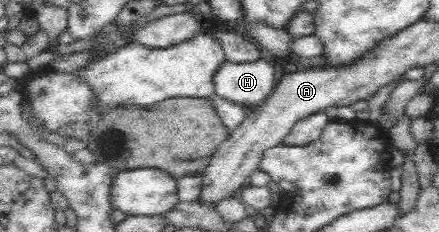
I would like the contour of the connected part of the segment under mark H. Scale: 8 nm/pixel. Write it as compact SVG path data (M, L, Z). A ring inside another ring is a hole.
M266 56L258 58L254 62L228 62L226 60L226 62L222 62L218 66L218 70L215 70L214 76L212 76L214 95L236 104L243 104L245 108L251 109L262 102L262 100L266 100L268 94L274 88L276 83L276 78L274 78L276 66L277 63Z

